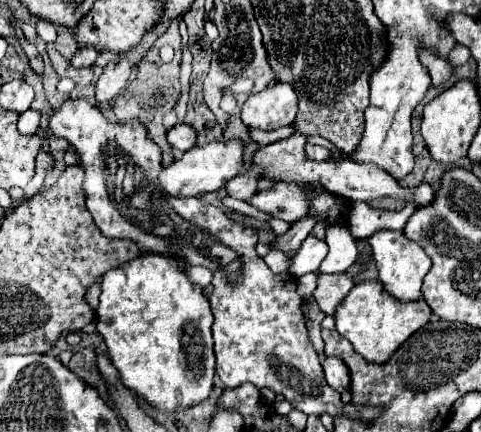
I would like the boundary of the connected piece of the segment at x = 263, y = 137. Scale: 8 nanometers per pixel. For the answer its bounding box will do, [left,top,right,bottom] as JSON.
[250,125,294,145]

